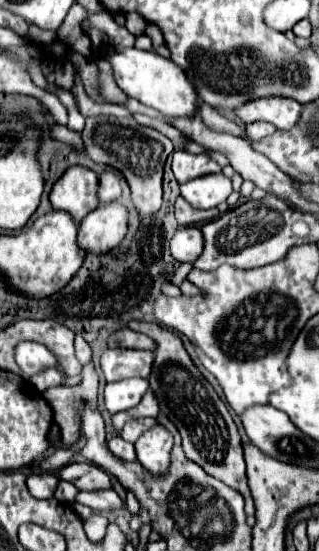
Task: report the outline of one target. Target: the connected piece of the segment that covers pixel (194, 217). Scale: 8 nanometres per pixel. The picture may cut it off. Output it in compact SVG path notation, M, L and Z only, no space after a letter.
M177 198L175 202L175 218L179 222L179 226L189 226L189 224L201 224L207 220L213 220L219 216L217 208L211 210L197 210L193 208L189 202L185 202L183 198Z

